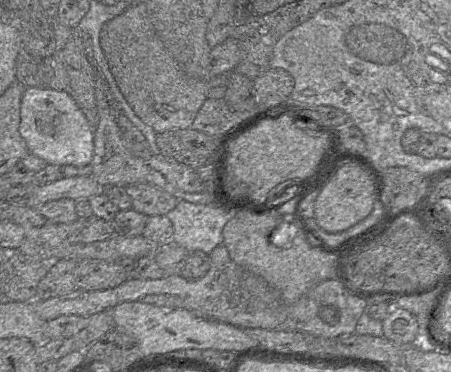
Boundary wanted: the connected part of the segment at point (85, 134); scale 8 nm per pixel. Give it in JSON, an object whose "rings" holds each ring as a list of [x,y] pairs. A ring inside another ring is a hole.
{"rings":[[[45,87],[25,88],[20,106],[19,133],[25,140],[31,154],[56,166],[86,166],[91,164],[94,151],[93,128],[76,104],[69,91],[57,91]]]}

